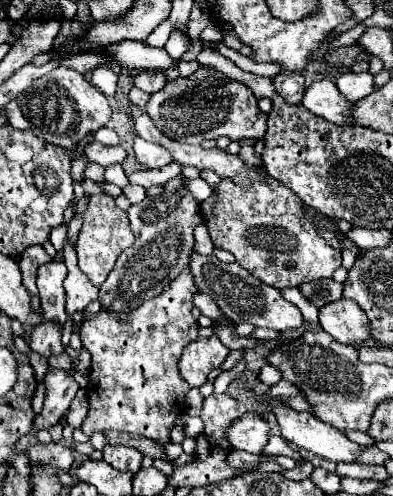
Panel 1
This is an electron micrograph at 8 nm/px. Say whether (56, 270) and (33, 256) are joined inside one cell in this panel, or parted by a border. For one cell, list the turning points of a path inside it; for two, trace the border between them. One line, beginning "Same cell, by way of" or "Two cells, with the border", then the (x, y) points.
Two cells, with the border (41, 314), (41, 301), (36, 285), (37, 270), (40, 265), (49, 263), (52, 260)

